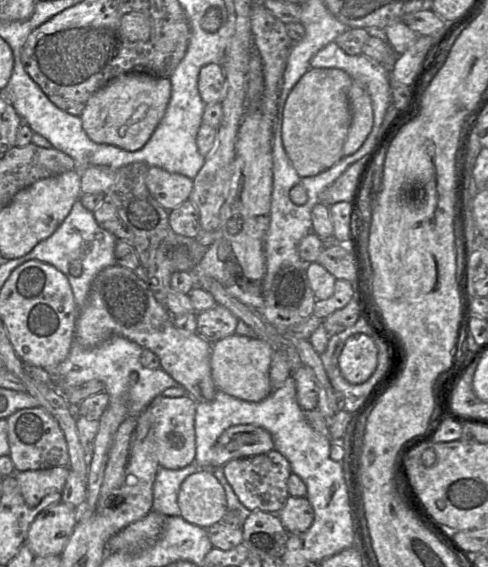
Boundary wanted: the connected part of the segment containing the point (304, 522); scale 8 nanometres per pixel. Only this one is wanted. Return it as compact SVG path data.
M289 496L277 515L290 534L304 534L314 521L314 510L306 497Z

